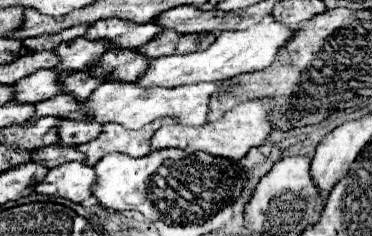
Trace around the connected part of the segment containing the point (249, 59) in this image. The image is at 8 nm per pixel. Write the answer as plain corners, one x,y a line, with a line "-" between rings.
276,20
270,22
258,22
250,26
248,30
240,32
222,32
216,42
204,50
204,52
194,52
194,54
184,54
184,56
164,56
152,60
148,66
148,72
136,80
140,86
160,86
160,88
176,88
180,84
198,84
198,82
220,82
228,80
246,72
256,72
268,68
274,58
278,48
282,48
290,38
292,30

